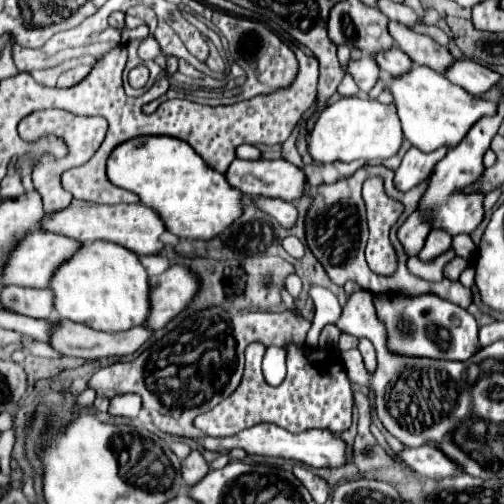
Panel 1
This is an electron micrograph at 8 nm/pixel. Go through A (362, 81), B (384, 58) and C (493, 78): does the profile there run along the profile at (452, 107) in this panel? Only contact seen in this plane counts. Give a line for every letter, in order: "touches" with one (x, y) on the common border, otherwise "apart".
A: touches (375, 84)
B: touches (397, 76)
C: touches (461, 87)

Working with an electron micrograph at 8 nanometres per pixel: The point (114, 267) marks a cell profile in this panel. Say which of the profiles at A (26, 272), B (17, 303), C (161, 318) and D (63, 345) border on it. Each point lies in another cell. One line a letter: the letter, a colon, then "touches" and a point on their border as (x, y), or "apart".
A: touches (63, 263)
B: touches (53, 300)
C: touches (150, 299)
D: touches (97, 329)

